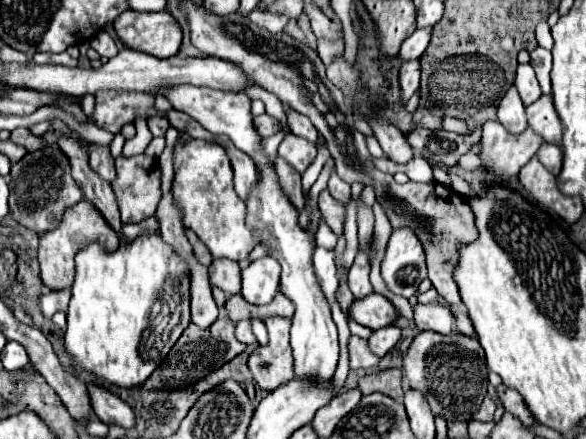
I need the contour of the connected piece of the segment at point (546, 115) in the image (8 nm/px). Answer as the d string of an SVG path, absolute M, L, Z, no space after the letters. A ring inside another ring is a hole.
M541 95L527 107L527 123L529 129L533 129L533 133L537 133L545 143L557 145L561 141L561 121L553 111L551 95Z

